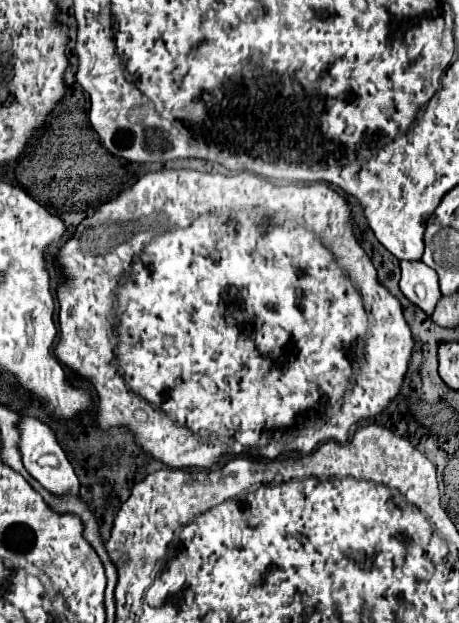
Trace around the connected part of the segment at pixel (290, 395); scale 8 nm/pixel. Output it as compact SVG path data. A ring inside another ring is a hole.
M194 169L146 172L132 186L124 188L122 194L102 204L100 208L96 208L92 216L84 218L76 226L74 234L64 242L64 246L56 250L54 266L60 268L64 276L64 282L56 286L56 296L60 304L60 312L58 312L60 340L56 346L56 358L64 362L76 376L80 376L82 380L94 386L98 396L98 410L96 410L98 428L102 430L108 430L114 426L128 428L134 436L134 442L148 456L166 464L168 468L206 468L208 470L228 454L250 454L248 450L254 450L254 448L260 450L260 452L254 452L254 458L260 456L260 458L274 460L284 452L308 454L316 450L320 442L326 442L326 440L336 440L344 444L354 424L382 414L392 404L392 400L400 394L400 386L404 382L404 374L408 370L412 348L414 348L412 332L404 320L400 300L392 296L378 282L378 274L366 258L356 260L358 264L346 266L348 272L342 270L344 268L340 266L342 248L358 248L356 246L358 242L352 236L350 204L334 188L322 182L312 186L294 186L290 181L284 181L284 178L266 178L247 171L232 176L210 173L196 172ZM312 230L318 230L318 234L326 238L326 244ZM110 310L114 310L112 334L110 334ZM114 356L116 356L118 368L114 366ZM126 386L146 402L140 402L138 398L134 398L134 394L130 394Z

